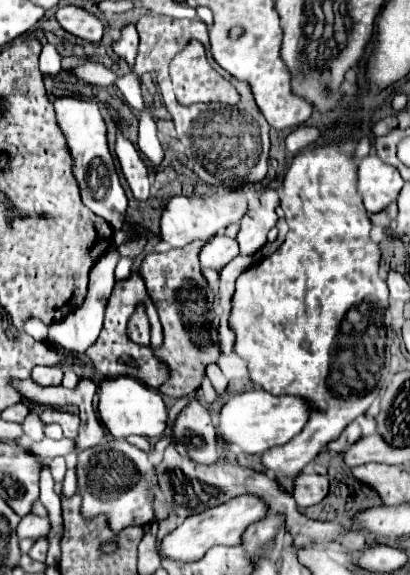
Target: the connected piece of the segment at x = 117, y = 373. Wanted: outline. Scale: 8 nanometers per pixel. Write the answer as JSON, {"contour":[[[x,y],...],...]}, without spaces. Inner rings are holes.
{"contour":[[[134,271],[128,279],[124,281],[118,281],[112,289],[112,295],[106,303],[106,310],[104,316],[103,327],[100,333],[100,337],[96,339],[96,343],[86,351],[88,359],[96,365],[96,369],[104,375],[104,377],[134,377],[142,383],[146,383],[148,387],[154,387],[158,389],[168,377],[170,377],[170,369],[166,363],[162,363],[154,351],[162,345],[162,325],[156,307],[146,291],[146,285],[144,285],[144,279],[140,277],[138,271]],[[134,303],[146,303],[146,313],[151,324],[151,345],[150,347],[140,347],[136,343],[132,343],[126,335],[126,323],[128,323],[128,317],[130,317],[130,311],[134,311]]]}

